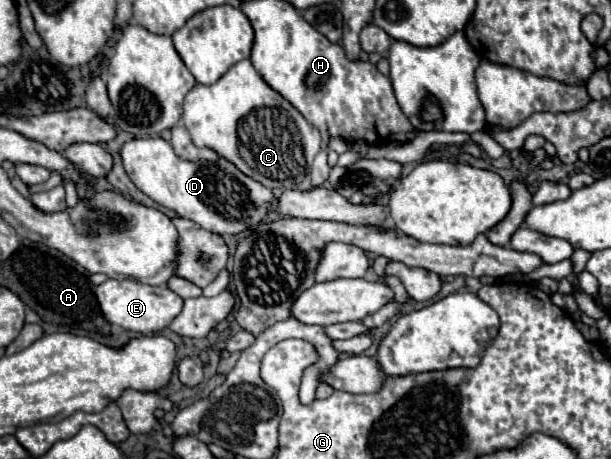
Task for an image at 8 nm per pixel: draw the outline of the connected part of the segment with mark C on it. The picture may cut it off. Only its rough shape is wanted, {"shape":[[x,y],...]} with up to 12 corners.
{"shape":[[250,60],[196,84],[182,122],[268,188],[302,184],[320,132]]}

